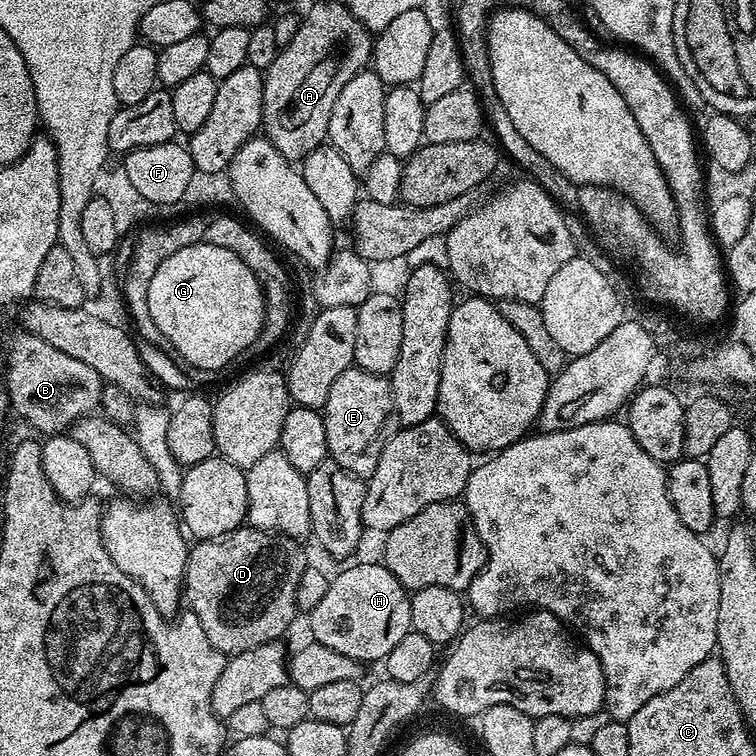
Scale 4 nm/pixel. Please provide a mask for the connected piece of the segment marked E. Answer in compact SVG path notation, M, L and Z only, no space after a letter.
M355 366L342 370L330 389L330 398L326 398L322 415L330 459L350 474L361 478L372 476L386 442L398 431L400 424L394 410L391 379Z

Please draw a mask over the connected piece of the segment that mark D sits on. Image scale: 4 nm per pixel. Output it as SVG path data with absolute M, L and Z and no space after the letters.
M241 526L235 528L232 532L227 532L219 540L201 540L193 543L188 550L188 561L184 571L184 596L186 597L187 607L202 622L202 630L206 630L206 638L210 638L210 646L214 646L219 652L224 653L225 657L231 658L242 654L246 650L254 650L254 646L263 644L275 644L281 639L280 635L295 622L298 617L296 606L296 587L298 578L302 578L306 561L304 561L304 548L299 539L285 538L275 532L265 532L263 528L254 528L251 526Z

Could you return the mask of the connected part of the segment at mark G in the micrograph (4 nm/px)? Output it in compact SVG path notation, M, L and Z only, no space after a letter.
M191 244L170 254L150 278L147 300L154 326L170 338L188 365L204 372L216 372L235 361L264 325L264 291L258 278L234 250L213 244Z

